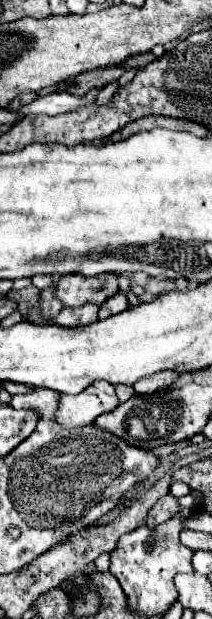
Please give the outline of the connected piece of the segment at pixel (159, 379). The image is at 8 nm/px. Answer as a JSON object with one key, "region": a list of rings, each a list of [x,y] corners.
{"region":[[[164,370],[142,378],[133,385],[136,394],[145,395],[156,393],[160,389],[169,387],[178,379],[179,374],[175,371]]]}

